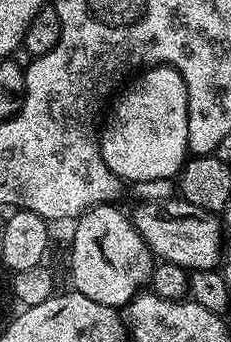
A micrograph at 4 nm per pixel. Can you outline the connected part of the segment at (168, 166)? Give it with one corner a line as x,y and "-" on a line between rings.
151,65
148,66
140,74
141,77
121,98
116,98
117,106
113,109
113,114
109,117
109,122
104,122
103,128
99,133
99,140
101,143
101,158
107,163
109,170
113,172
114,178
120,179
121,177
125,181
141,181
140,183
148,183
150,181
169,181
176,178
180,173
182,165
187,160
187,154
189,153
189,136
187,135
187,83
183,79
181,72
173,65

